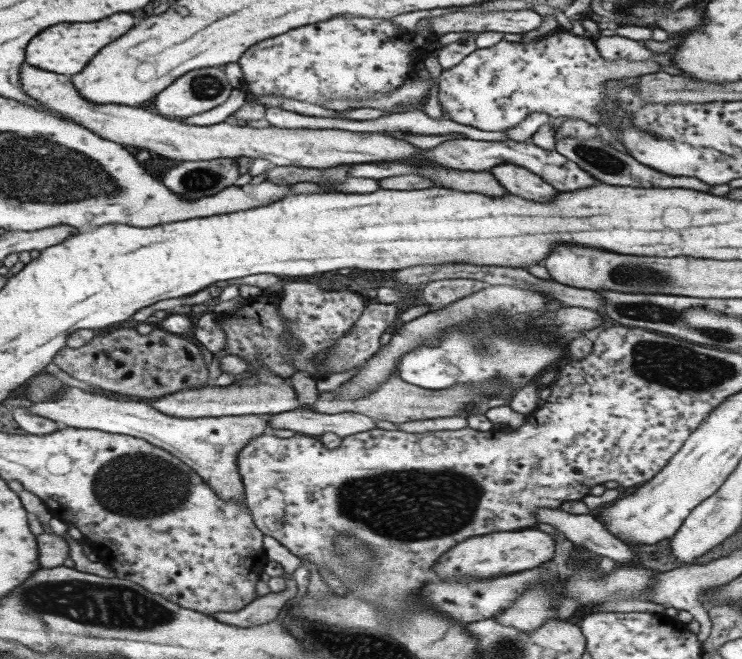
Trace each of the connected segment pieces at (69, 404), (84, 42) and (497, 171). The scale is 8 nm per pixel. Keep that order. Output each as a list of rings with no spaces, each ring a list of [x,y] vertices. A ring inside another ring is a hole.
[[[74,386],[58,389],[56,397],[40,404],[32,404],[30,413],[44,416],[70,427],[102,430],[112,434],[147,440],[150,444],[166,449],[187,464],[222,498],[245,504],[244,485],[238,474],[238,453],[250,439],[267,432],[270,417],[274,414],[244,414],[242,416],[218,416],[216,418],[174,418],[158,412],[142,401],[122,401],[106,395],[86,392]]]
[[[112,14],[100,22],[64,22],[58,26],[50,26],[26,46],[26,62],[34,68],[68,74],[71,77],[80,72],[90,62],[90,58],[94,58],[98,50],[108,44],[108,40],[112,42],[114,38],[122,36],[126,30],[130,30],[130,26],[134,26],[134,16],[130,14]]]
[[[500,164],[490,170],[496,180],[512,194],[534,200],[534,202],[552,202],[558,191],[537,174],[516,166],[516,164]]]

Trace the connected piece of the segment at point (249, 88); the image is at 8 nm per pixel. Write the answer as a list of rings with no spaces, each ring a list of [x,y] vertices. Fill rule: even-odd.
[[[330,18],[326,22],[301,26],[275,38],[250,46],[237,60],[243,72],[240,90],[250,99],[275,94],[317,104],[336,98],[366,100],[394,91],[406,79],[417,74],[418,61],[423,60],[429,44],[438,37],[432,32],[430,20],[418,20],[414,31],[398,28],[384,18]]]

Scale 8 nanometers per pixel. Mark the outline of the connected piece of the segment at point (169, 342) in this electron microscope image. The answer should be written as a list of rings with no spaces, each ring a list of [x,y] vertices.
[[[118,328],[105,336],[95,336],[80,348],[64,346],[52,363],[72,378],[132,398],[150,399],[188,389],[204,384],[209,375],[200,347],[163,328],[148,334],[140,334],[134,328]]]

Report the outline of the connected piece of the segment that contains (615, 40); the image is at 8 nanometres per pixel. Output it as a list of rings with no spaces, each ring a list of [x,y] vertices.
[[[617,32],[614,36],[599,36],[594,41],[600,55],[612,61],[618,59],[654,60],[654,55],[656,55],[656,52],[650,52],[650,49],[644,48],[642,42],[635,42],[630,36],[621,32]]]

